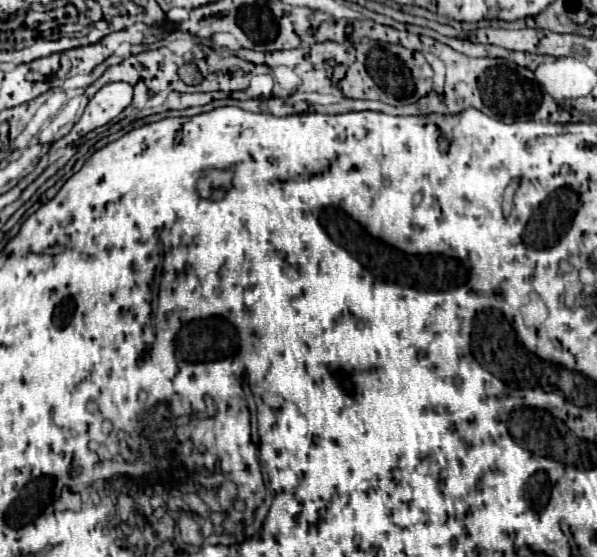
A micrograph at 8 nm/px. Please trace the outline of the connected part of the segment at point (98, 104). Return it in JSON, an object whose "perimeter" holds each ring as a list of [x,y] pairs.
{"perimeter":[[[112,83],[112,85],[104,85],[88,103],[86,111],[82,113],[80,121],[72,127],[72,131],[62,137],[60,141],[56,141],[52,145],[54,149],[66,147],[72,141],[78,141],[82,135],[86,135],[88,131],[106,125],[108,121],[112,121],[122,109],[126,109],[132,101],[132,87],[128,83]]]}

